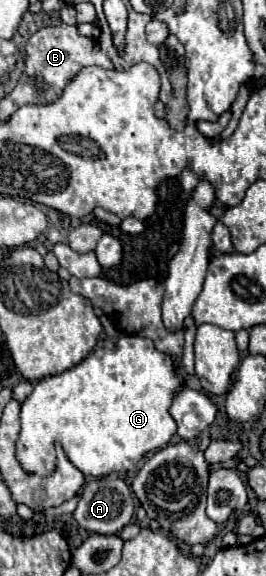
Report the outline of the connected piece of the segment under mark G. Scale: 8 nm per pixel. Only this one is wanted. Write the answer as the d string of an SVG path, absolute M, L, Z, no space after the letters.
M121 336L111 348L95 348L85 360L63 374L41 378L21 404L21 432L17 442L19 464L27 472L49 474L55 466L55 442L61 442L67 458L85 476L101 478L133 470L145 454L163 448L177 432L169 406L181 388L185 388L185 378L175 368L175 356L159 352L149 338Z

